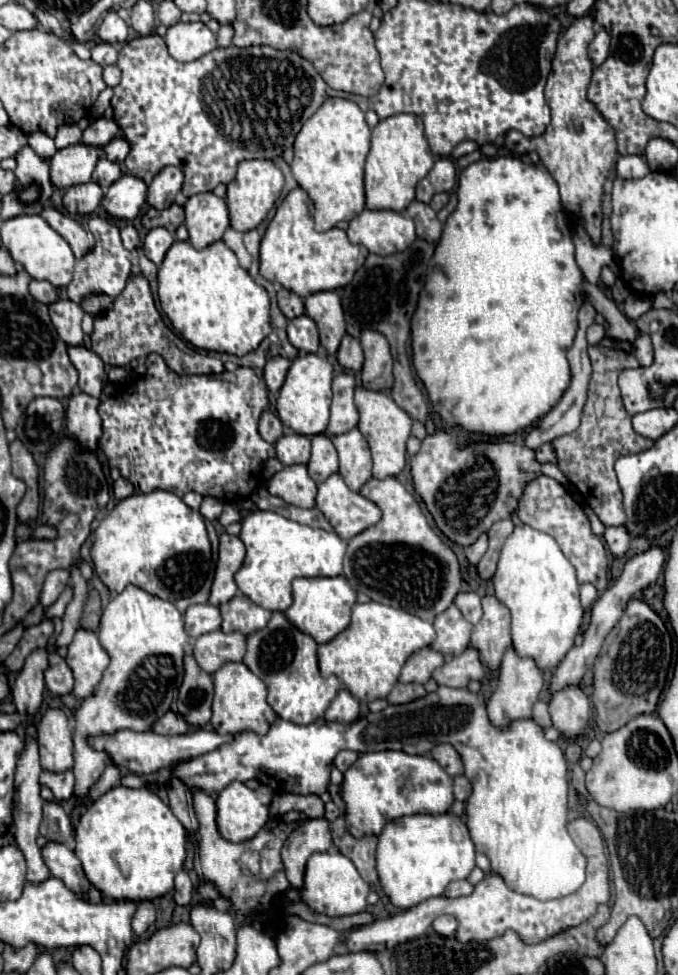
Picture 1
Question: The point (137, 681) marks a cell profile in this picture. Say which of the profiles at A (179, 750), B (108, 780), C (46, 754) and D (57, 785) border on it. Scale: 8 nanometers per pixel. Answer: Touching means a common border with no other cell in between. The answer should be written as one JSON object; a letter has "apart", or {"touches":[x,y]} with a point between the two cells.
{"A":{"touches":[110,734]},"B":{"touches":[96,783]},"C":{"touches":[73,745]},"D":{"touches":[75,781]}}

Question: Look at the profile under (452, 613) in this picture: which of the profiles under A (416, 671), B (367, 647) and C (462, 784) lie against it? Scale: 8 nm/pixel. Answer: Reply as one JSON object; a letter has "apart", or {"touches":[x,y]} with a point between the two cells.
{"A":{"touches":[439,651]},"B":{"touches":[435,633]},"C":"apart"}

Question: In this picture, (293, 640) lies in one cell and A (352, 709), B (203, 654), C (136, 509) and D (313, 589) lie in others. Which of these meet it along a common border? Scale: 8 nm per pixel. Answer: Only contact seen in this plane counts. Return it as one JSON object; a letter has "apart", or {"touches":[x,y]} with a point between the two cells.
{"A":{"touches":[331,701]},"B":{"touches":[246,649]},"C":"apart","D":{"touches":[300,629]}}

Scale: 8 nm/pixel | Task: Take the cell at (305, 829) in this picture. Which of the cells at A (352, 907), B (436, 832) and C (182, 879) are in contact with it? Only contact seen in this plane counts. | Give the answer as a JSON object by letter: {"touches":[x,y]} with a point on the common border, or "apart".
{"A":{"touches":[305,865]},"B":"apart","C":"apart"}

